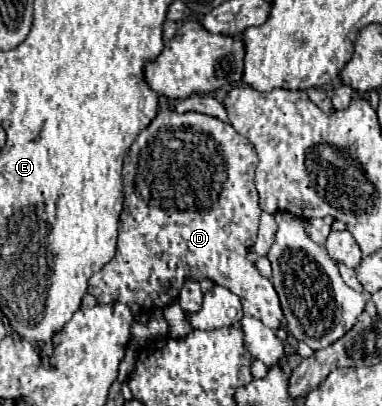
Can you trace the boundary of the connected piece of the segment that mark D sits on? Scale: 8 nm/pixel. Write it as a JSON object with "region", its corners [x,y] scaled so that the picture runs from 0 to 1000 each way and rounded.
{"region":[[[419,268],[325,387],[325,520],[309,559],[309,613],[298,638],[236,682],[230,722],[241,722],[257,746],[319,741],[366,776],[455,746],[487,687],[524,692],[539,682],[623,727],[639,776],[681,786],[707,810],[728,810],[738,761],[717,702],[644,638],[649,613],[670,594],[675,534],[686,525],[665,461],[670,401],[675,387],[660,352],[623,333],[602,303],[529,278]]]}

